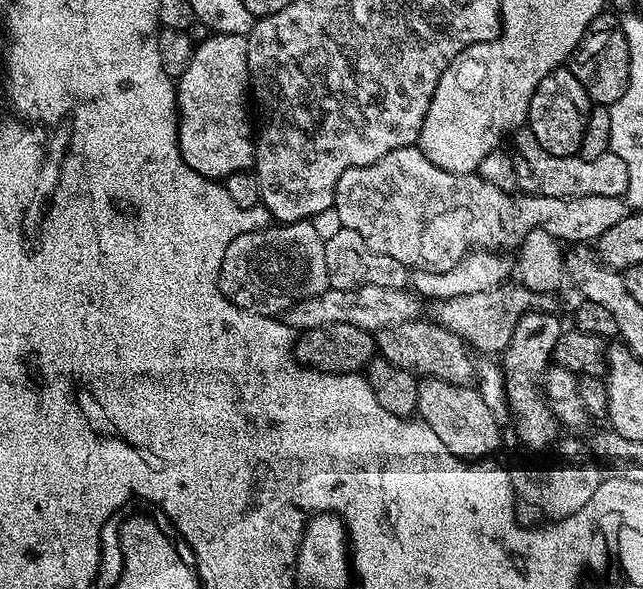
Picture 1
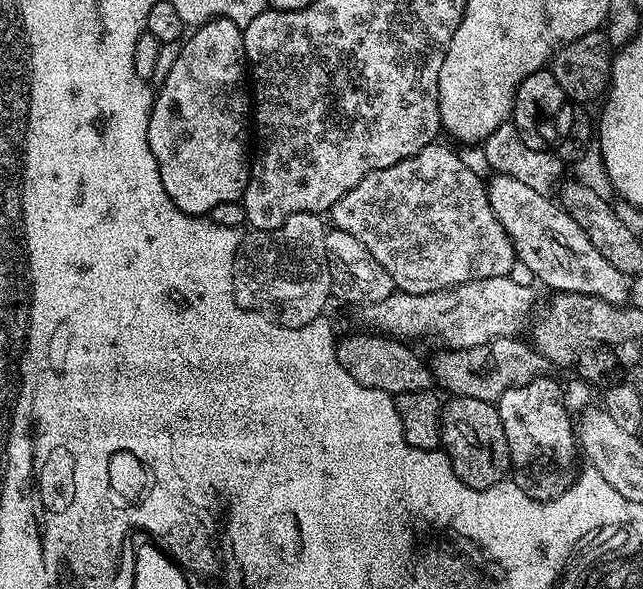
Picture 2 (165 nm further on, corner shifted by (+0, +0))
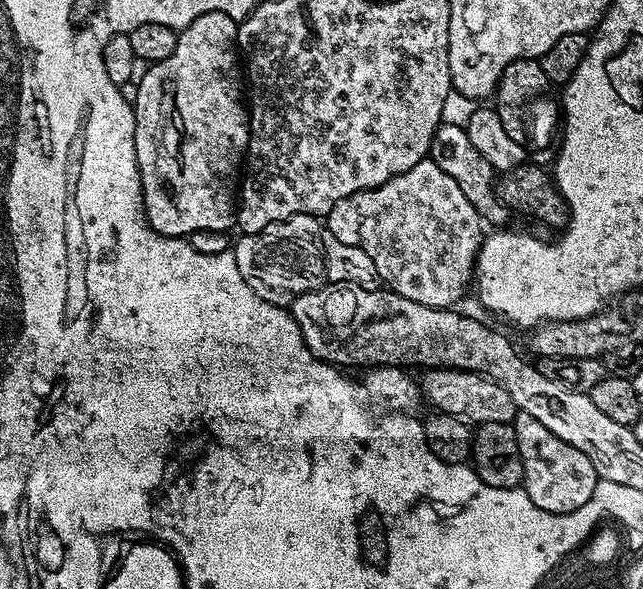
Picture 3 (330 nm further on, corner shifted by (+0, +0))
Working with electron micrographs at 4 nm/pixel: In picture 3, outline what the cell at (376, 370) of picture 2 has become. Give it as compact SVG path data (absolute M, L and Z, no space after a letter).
M428 368L424 377L419 377L418 387L421 397L429 400L437 412L445 412L454 418L464 420L470 426L502 422L512 424L518 415L514 398L498 382L494 382L481 372L464 372L461 368Z

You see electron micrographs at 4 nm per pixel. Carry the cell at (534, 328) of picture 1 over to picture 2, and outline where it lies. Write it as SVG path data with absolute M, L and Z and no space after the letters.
M551 375L537 376L536 379L508 388L498 401L502 426L510 446L512 466L510 476L524 493L535 500L553 500L571 486L578 475L576 456L578 457L578 436L574 431L574 420L568 417L568 408L564 405L564 396L560 393L560 384L551 380Z

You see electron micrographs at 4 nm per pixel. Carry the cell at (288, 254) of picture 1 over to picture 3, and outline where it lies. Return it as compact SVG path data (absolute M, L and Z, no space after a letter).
M294 214L266 226L260 232L241 235L241 240L234 244L238 274L246 278L246 286L250 286L258 298L268 300L271 304L283 305L303 292L313 292L326 280L324 234L325 229L317 217Z

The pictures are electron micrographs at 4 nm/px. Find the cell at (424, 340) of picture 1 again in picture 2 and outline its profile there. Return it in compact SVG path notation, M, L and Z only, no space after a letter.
M503 336L473 348L448 348L430 360L432 378L453 397L465 396L489 402L499 401L508 388L525 384L549 371L548 359L524 338Z

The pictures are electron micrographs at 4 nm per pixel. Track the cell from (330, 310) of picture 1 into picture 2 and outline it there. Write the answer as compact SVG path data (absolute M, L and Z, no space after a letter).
M506 275L471 280L430 294L410 294L397 290L390 298L367 305L363 309L364 320L373 324L377 333L393 338L437 336L445 340L448 348L473 348L488 344L494 338L515 337L523 333L520 332L523 328L525 331L537 304L531 286L512 279L511 275Z

